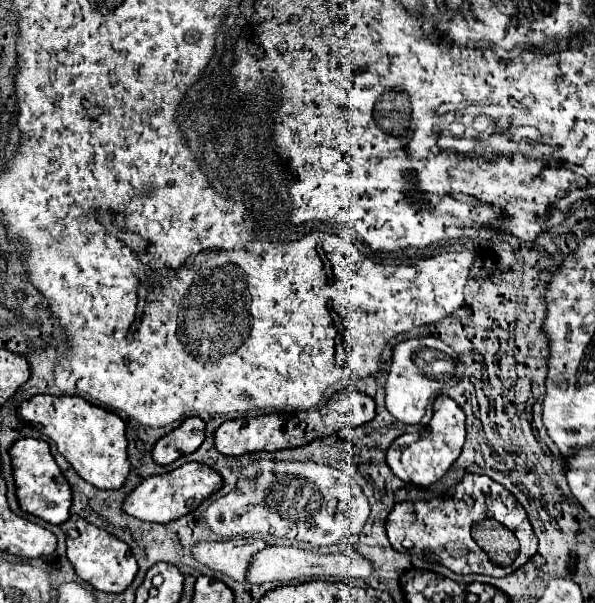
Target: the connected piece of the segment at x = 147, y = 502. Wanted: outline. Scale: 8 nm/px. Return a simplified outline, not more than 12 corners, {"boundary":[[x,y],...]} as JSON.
{"boundary":[[203,463],[143,479],[123,509],[169,523],[223,487]]}

